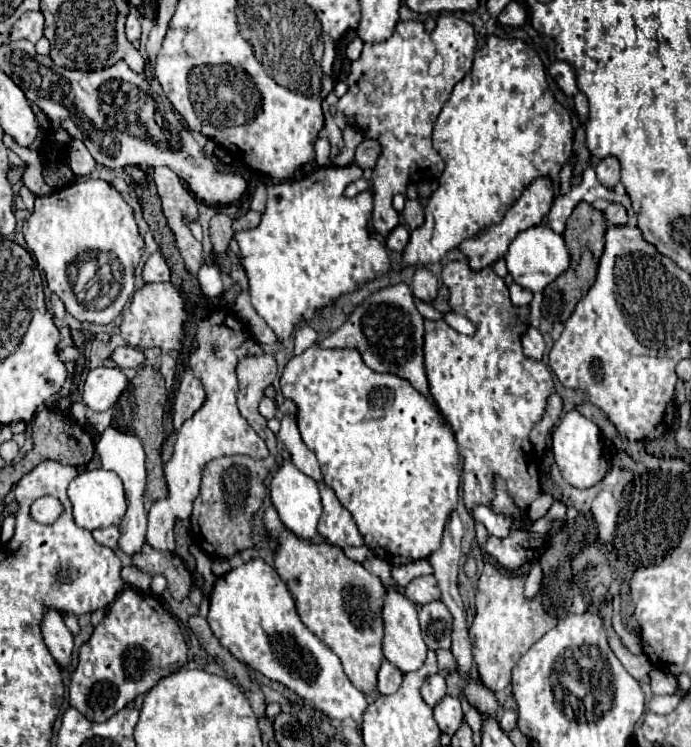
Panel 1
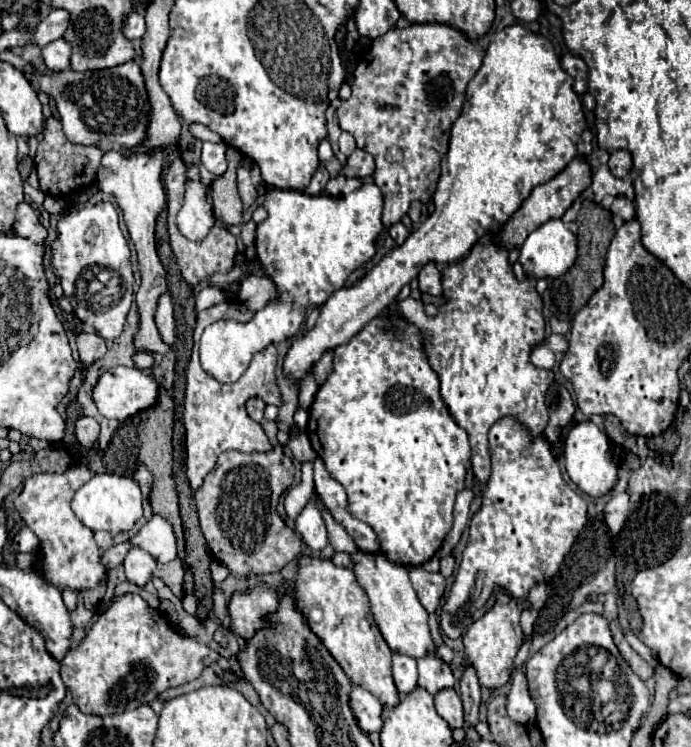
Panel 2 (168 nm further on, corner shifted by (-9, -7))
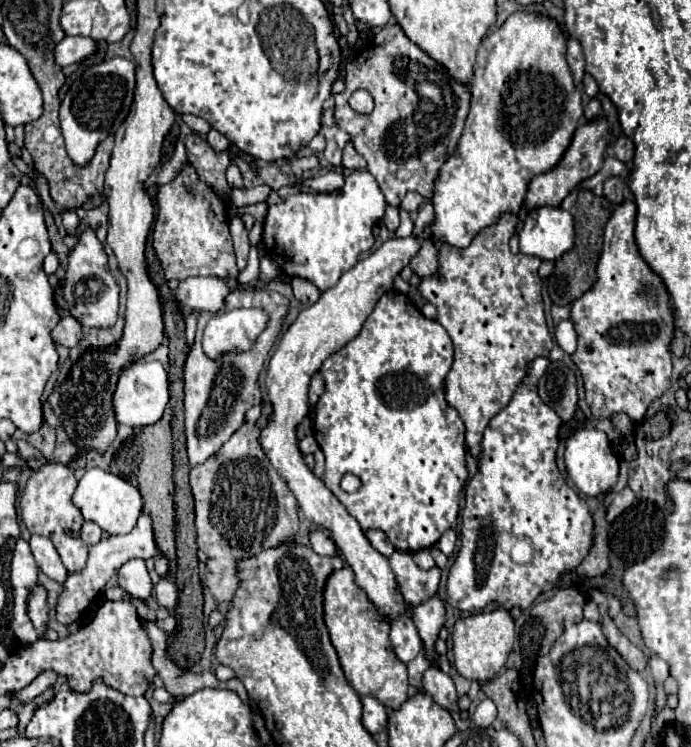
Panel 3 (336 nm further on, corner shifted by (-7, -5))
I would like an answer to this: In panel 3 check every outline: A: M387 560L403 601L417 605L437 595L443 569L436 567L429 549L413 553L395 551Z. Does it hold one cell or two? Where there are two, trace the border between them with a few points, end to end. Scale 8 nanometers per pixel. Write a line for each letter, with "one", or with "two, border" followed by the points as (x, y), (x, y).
A: two, border (411, 553), (411, 558), (421, 568), (427, 569), (434, 565)

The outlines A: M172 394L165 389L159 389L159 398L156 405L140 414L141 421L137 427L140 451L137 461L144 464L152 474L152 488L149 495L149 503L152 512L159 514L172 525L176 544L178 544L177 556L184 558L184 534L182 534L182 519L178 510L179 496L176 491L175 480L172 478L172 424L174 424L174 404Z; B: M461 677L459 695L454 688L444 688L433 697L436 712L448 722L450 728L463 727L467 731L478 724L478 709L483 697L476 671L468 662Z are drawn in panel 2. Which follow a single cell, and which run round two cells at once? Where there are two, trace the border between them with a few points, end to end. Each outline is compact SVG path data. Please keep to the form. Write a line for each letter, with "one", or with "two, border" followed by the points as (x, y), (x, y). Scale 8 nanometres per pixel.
A: one
B: two, border (459, 695), (463, 709), (463, 727)

